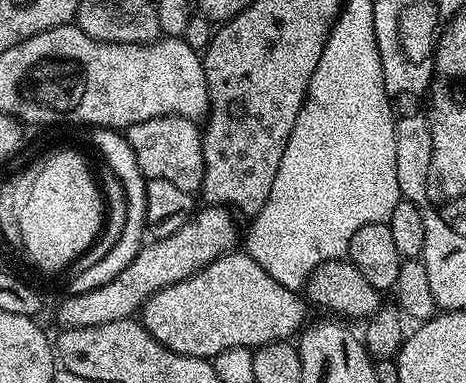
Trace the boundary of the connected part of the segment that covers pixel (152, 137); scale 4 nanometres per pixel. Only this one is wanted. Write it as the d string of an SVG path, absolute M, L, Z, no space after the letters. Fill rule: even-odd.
M163 115L136 123L127 128L126 134L145 179L170 181L178 185L178 189L199 192L204 176L202 131L193 120L183 119L180 115Z

